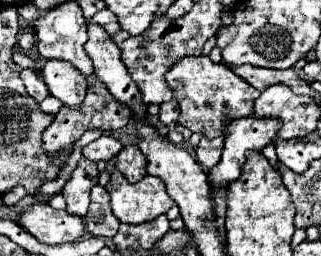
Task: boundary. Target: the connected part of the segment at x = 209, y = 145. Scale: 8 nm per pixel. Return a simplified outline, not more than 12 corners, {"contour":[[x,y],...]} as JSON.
{"contour":[[224,136],[208,140],[196,146],[196,160],[204,168],[218,164]]}

